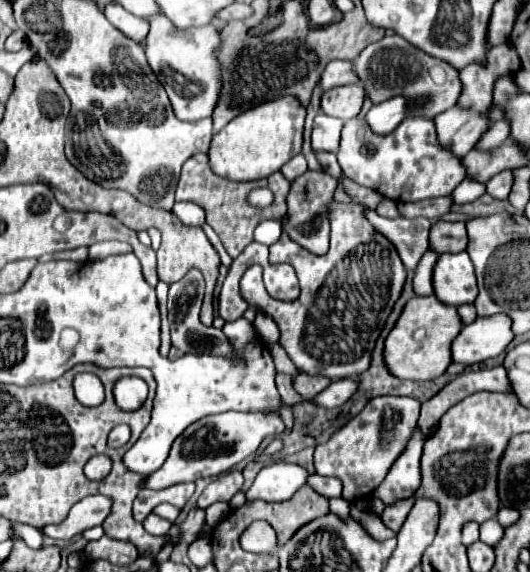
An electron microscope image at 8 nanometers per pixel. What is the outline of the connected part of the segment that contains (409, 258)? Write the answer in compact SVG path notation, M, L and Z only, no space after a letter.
M367 208L367 220L375 226L375 230L379 230L383 236L387 236L395 244L405 268L415 272L421 256L429 250L431 222L427 218L389 220L369 208Z

